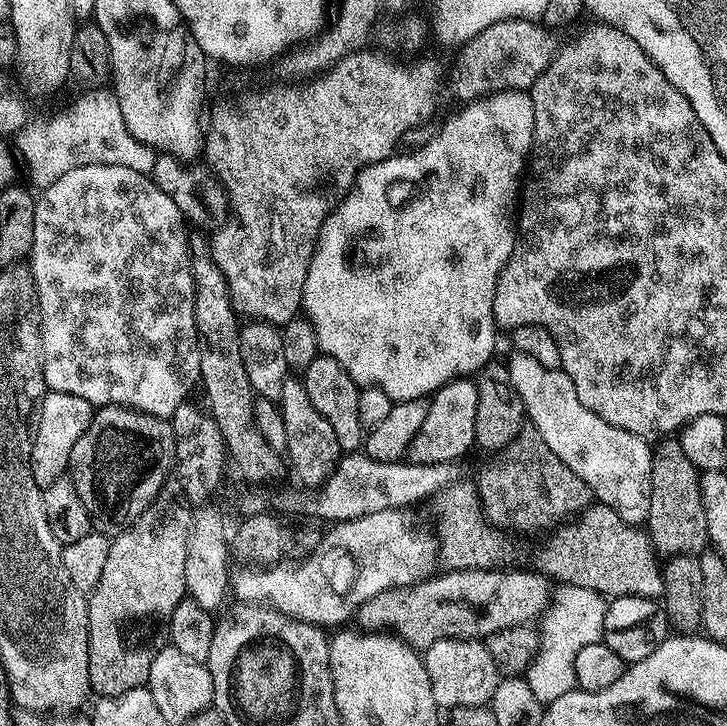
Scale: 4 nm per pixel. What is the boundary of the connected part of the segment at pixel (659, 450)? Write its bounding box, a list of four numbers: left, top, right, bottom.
[646,438,709,555]

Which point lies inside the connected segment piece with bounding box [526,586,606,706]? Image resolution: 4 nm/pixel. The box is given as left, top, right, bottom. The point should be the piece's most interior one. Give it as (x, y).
(575, 618)

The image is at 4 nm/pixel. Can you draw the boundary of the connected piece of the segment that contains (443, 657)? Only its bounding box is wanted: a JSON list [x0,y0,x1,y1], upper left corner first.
[423,640,498,709]

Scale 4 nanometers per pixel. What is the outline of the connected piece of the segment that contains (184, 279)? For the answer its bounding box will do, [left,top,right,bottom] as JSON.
[30,164,200,418]

